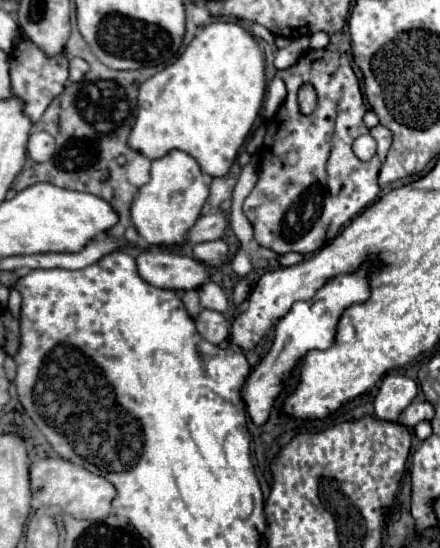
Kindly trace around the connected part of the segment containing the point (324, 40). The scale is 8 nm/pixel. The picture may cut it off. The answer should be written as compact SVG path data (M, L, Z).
M317 31L309 37L309 49L325 49L329 45L329 35L325 31Z

